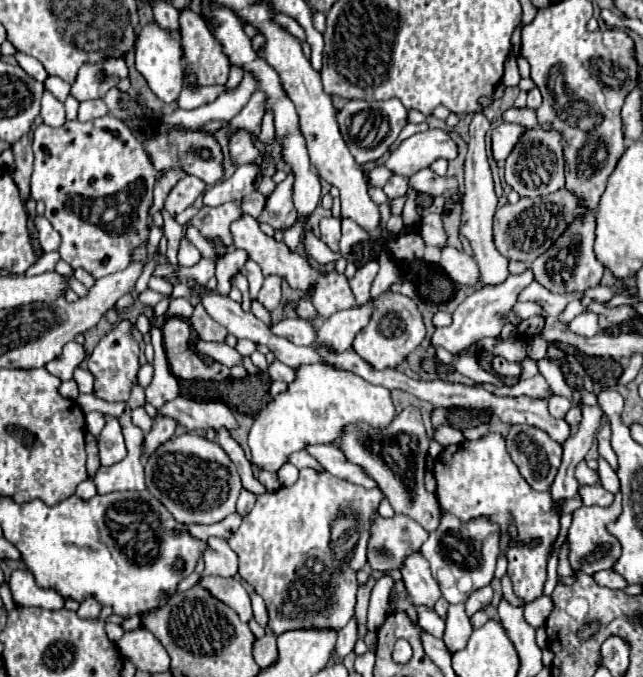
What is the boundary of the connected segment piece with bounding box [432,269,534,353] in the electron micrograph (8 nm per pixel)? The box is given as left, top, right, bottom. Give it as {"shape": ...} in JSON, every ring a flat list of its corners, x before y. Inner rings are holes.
{"shape":[[528,269,522,275,510,275,502,285,486,285,480,291,474,291,464,303,460,303,454,311,454,323,450,327,438,327,432,335,432,345,442,345,450,353,458,353,474,345,482,337,498,337,500,329,504,327,504,317,512,309,512,301,518,297,518,293,534,281,532,271]]}

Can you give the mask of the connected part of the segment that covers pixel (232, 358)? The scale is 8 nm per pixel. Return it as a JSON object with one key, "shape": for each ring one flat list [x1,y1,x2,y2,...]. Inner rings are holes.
{"shape":[[196,341,196,343,194,343,194,349,196,349,198,353,202,353,202,355,212,357,214,361,224,363,226,367,242,365,242,359,244,359,236,349,228,347,226,343,206,343,206,341]]}

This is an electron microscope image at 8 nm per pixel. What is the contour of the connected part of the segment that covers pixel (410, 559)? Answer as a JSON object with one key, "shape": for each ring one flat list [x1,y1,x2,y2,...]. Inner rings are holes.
{"shape":[[412,553,404,559,402,579,404,579,404,587,406,587,408,597,416,605,424,605,428,609,434,609,434,605,442,593,440,593,436,579,432,577,430,565,422,557,422,553]]}

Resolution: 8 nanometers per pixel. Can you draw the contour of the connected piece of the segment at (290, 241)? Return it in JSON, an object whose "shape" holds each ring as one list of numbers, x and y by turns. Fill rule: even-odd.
{"shape":[[296,221,286,233,284,233,284,243,290,251,294,251,298,245,300,245,300,239,302,239,302,223]]}

